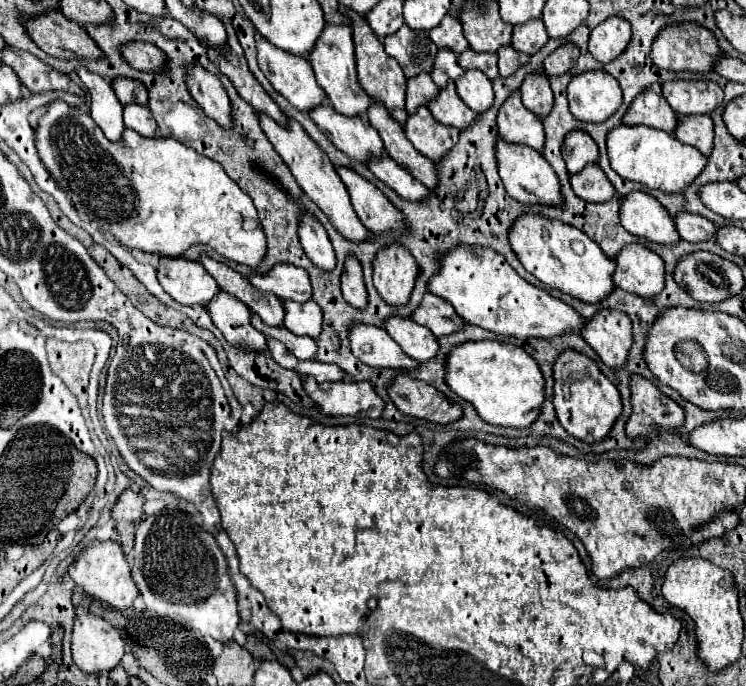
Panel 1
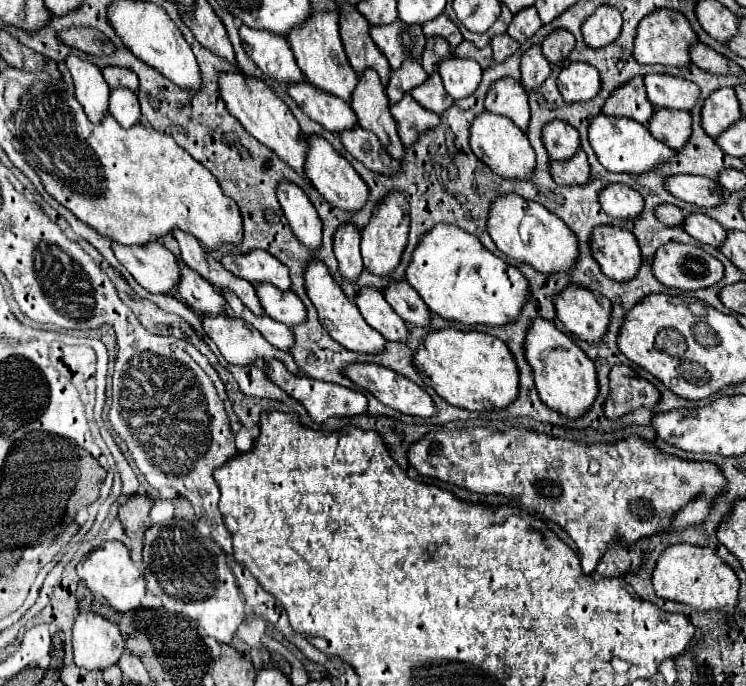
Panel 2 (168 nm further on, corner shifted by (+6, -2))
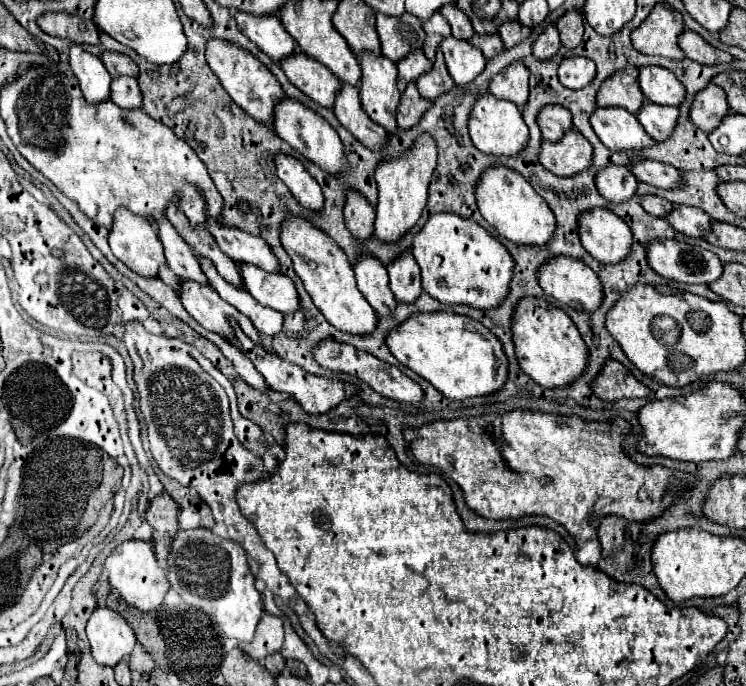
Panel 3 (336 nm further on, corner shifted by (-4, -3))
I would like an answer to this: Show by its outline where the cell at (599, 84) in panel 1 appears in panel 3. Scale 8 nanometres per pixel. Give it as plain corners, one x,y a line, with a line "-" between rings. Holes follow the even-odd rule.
568,57
562,61
558,69
558,79
568,89
580,89
592,83
592,77
596,75
596,65
592,59
586,57

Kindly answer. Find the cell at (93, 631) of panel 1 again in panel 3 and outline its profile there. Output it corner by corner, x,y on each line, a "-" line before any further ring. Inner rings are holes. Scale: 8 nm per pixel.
108,607
94,609
86,625
86,635
94,661
104,667
114,667
118,661
128,659
136,645
136,635
130,625

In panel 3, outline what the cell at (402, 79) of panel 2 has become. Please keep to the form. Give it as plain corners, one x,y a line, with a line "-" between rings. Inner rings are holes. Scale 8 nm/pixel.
412,51
406,59
398,63
398,89
404,91
404,87
412,81
416,81
420,75
428,73
432,69
432,63
426,59
422,51

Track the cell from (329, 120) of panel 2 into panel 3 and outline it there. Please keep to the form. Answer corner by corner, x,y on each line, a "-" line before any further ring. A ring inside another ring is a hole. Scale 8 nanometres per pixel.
296,51
292,59
284,59
280,67
284,69
286,77
296,85
306,97
320,103
322,107
334,109
336,95
340,93
340,79
336,79
322,63
314,63
316,59
308,59
302,51

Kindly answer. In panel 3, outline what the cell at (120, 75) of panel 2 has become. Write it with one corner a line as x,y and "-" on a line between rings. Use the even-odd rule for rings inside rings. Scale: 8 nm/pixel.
106,51
106,53
102,53
102,63
104,63
104,67
108,69
108,73
112,77
122,77
122,75
138,77
138,65
130,57
126,57
122,53

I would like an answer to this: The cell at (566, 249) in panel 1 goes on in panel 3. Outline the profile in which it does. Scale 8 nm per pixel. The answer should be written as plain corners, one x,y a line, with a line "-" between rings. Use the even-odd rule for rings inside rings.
492,167
484,171
482,179
476,185
476,201
488,225
512,243
526,247
546,247
556,233
556,219
552,217
548,203
532,189
532,185
524,177
520,177
512,169

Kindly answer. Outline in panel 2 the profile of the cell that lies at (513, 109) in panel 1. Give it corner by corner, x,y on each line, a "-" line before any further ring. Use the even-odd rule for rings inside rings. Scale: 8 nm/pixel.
512,76
496,80
486,94
486,110
508,116
518,128
526,130
530,120
530,108
528,108
528,96
526,90
518,80

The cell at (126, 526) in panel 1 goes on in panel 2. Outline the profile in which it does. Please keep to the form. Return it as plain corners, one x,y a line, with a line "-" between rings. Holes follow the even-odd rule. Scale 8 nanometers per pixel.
130,496
126,504
120,506
120,522
126,528
126,534
130,536
130,552
136,562
142,560
142,542
144,542
144,532
152,526
150,522
150,508
152,500
148,496

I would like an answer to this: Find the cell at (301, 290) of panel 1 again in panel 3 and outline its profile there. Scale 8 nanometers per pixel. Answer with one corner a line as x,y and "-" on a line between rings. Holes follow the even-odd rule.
208,219
208,227
220,251
226,253
230,259
234,259
238,265
252,263
262,271
280,271
280,263
272,255
272,249
268,247
268,243
264,243
264,239
226,227
214,219

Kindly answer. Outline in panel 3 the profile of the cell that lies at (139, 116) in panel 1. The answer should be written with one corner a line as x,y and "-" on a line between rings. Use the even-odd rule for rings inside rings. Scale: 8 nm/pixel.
116,77
112,81
112,95
114,103
126,111
142,109
142,91
134,77

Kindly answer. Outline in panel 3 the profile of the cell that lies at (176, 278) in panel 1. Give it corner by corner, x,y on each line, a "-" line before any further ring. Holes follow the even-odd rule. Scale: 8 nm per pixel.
116,211
108,241
112,253
142,277
156,279
160,265
166,263
164,247
150,221
128,211

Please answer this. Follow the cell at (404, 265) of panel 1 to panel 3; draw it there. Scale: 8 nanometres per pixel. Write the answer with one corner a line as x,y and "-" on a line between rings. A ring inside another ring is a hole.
422,135
408,153
378,165
376,169
378,205
376,205
374,237
380,243
396,243
414,229
416,221
420,219
426,207
428,183
430,183
430,175
434,167
436,167
436,145
430,139
430,135

